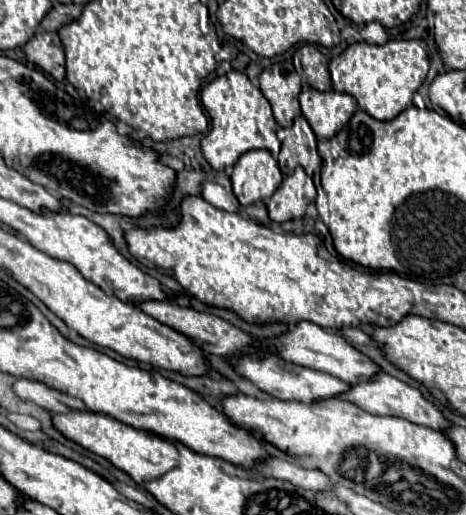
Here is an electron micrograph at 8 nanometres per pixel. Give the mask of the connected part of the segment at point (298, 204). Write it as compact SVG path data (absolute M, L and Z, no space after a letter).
M298 166L290 176L284 178L284 182L278 186L278 190L272 194L272 198L266 202L268 216L274 222L288 222L294 218L304 216L308 200L304 192L306 172L302 166Z

